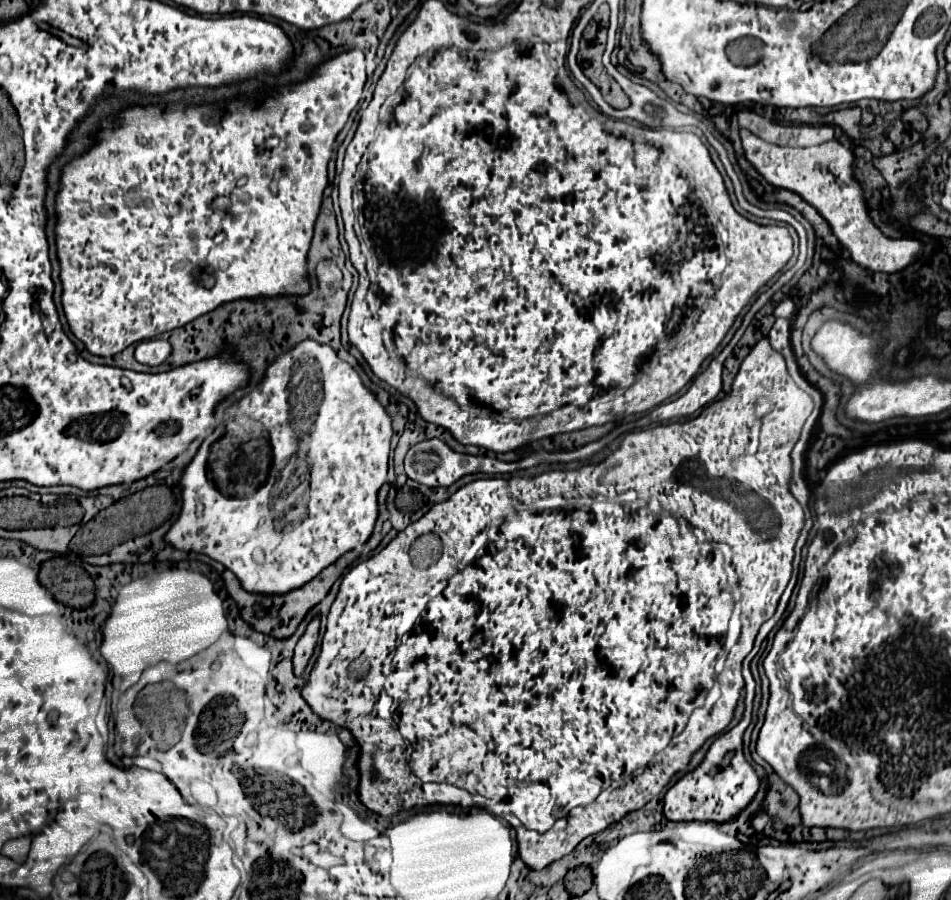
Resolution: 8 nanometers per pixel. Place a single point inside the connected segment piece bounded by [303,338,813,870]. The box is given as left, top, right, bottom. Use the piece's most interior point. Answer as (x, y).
(585, 628)

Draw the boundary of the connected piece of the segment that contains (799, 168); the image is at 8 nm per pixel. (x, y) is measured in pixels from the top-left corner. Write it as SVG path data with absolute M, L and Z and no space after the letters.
M740 129L739 135L747 160L757 168L757 172L773 186L793 190L805 202L809 202L831 226L837 240L851 252L851 258L873 272L899 272L907 268L917 254L922 243L915 237L903 236L899 239L887 238L871 220L867 204L863 198L861 182L853 174L855 154L837 140L811 146L811 148L783 148L761 140L747 129Z

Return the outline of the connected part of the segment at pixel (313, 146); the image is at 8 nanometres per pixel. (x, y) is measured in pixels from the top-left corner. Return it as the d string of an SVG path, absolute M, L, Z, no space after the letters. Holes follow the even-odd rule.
M349 50L335 60L329 60L319 68L315 78L291 86L281 88L271 98L267 98L259 108L253 104L231 104L227 114L221 116L215 108L209 106L167 106L167 108L129 108L125 110L117 124L105 122L103 132L99 134L99 142L81 158L73 160L65 166L61 188L57 194L57 250L61 262L61 282L63 282L63 310L71 332L85 344L91 354L97 356L113 356L125 350L129 344L135 344L145 338L153 338L167 330L179 328L195 320L197 316L211 312L223 302L231 302L237 298L259 298L259 296L277 296L277 294L305 294L309 292L307 280L307 250L313 236L313 224L319 214L321 196L327 186L327 162L331 158L331 146L335 136L347 122L351 110L357 106L361 98L361 90L365 86L365 56L359 50ZM267 138L279 138L275 148L267 148ZM223 232L225 240L213 240L215 234Z

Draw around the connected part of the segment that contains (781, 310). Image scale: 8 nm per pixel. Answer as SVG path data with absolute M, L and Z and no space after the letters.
M787 297L787 299L783 299L781 301L781 304L775 308L775 316L789 316L789 320L793 320L792 314L795 314L795 304L790 297Z

